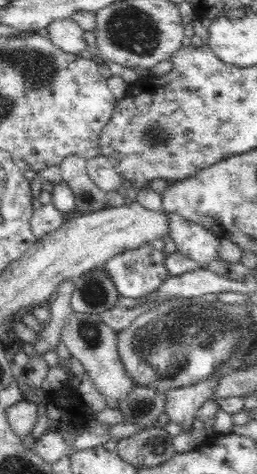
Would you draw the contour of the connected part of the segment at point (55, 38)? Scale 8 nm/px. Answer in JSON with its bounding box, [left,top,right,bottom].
[47,19,87,56]

